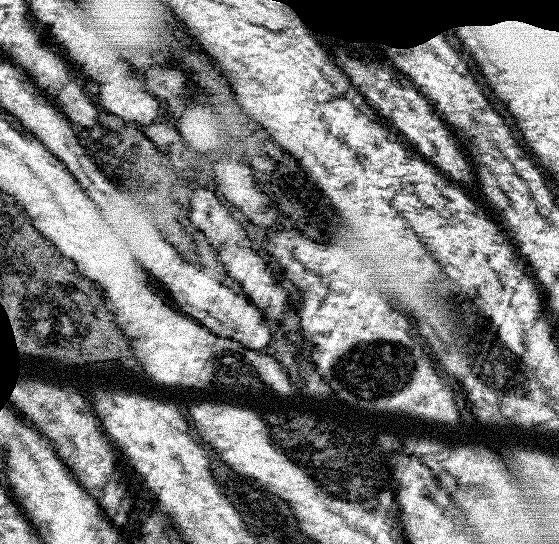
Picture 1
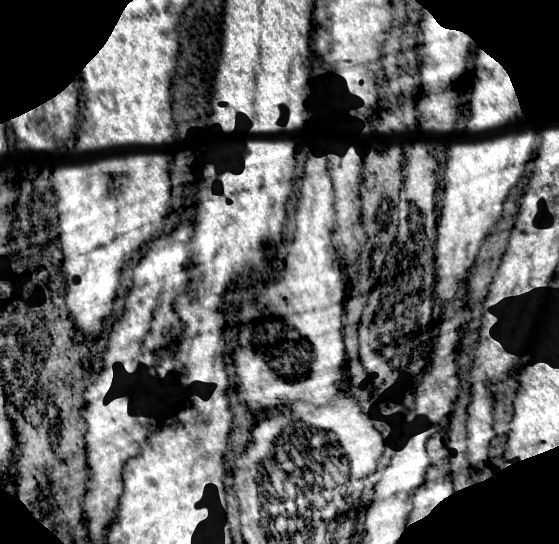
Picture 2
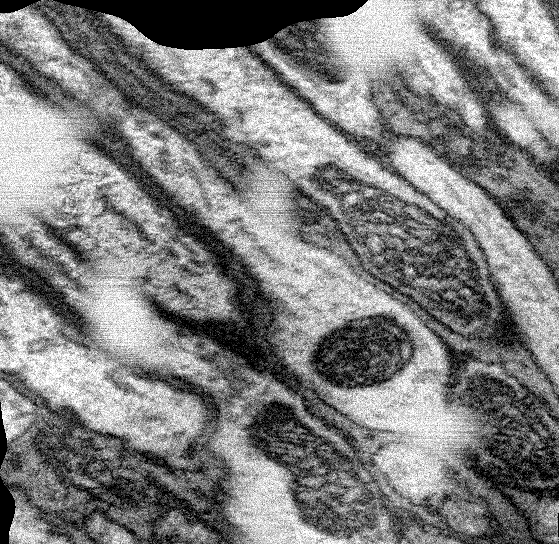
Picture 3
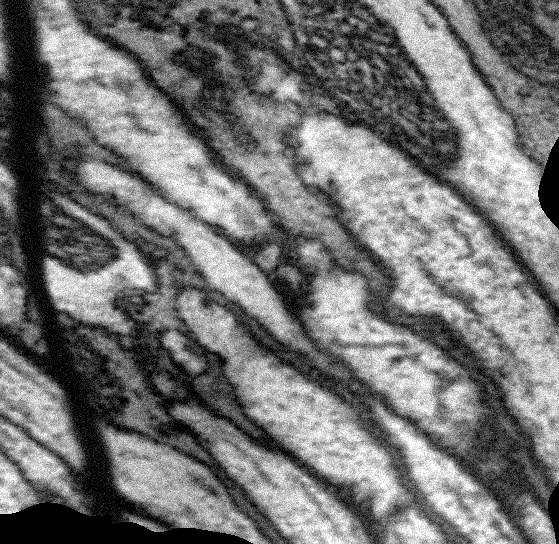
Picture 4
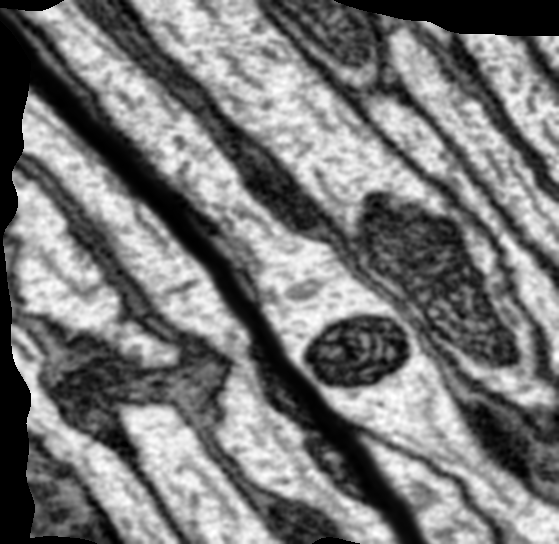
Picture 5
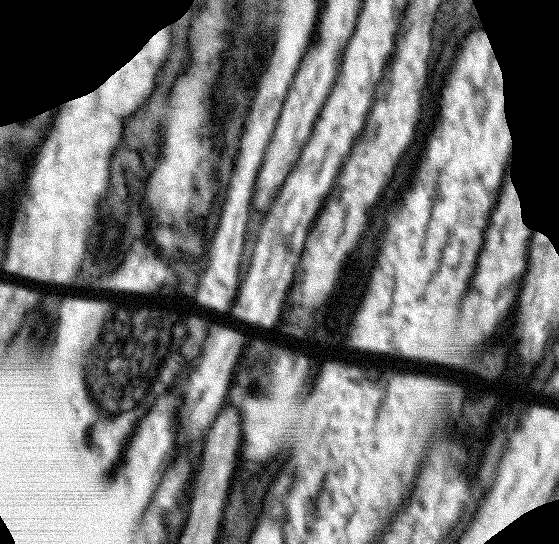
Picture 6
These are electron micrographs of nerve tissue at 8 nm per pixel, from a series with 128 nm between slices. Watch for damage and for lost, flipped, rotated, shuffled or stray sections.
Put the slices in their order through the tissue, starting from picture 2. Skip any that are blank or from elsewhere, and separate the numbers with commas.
2, 3, 5, 1, 6, 4

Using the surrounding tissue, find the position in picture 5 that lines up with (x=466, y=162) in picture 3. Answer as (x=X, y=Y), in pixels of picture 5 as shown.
(x=481, y=165)

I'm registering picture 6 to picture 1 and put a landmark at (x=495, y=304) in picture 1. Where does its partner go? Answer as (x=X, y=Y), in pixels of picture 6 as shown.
(x=363, y=455)

